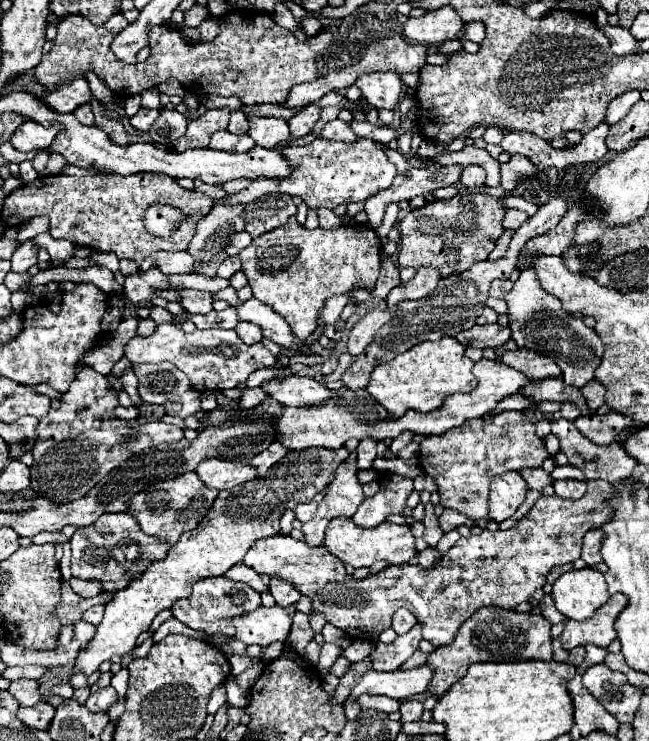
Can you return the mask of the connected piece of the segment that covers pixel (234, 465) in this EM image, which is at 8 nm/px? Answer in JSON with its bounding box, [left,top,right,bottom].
[196,459,256,491]

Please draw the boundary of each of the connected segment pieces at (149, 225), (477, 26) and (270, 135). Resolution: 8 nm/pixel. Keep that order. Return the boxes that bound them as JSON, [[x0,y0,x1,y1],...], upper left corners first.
[[144,203,190,237],[464,21,484,43],[248,117,290,145]]

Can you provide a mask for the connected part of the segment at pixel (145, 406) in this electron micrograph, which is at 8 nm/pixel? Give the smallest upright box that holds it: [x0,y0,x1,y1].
[136,401,166,427]

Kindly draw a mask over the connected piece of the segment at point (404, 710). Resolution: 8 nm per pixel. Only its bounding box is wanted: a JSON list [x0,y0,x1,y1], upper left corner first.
[400,699,424,723]

